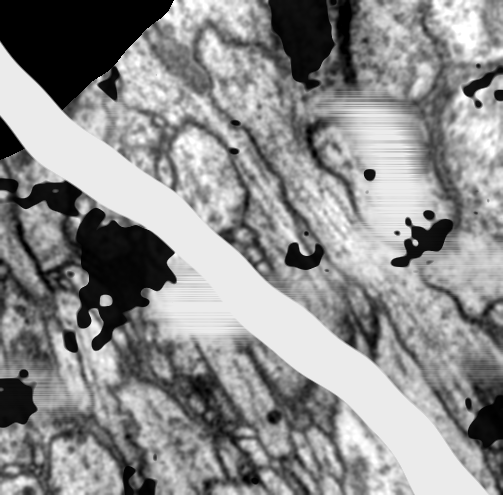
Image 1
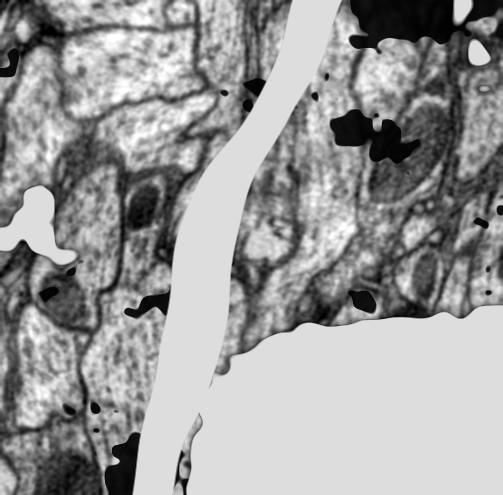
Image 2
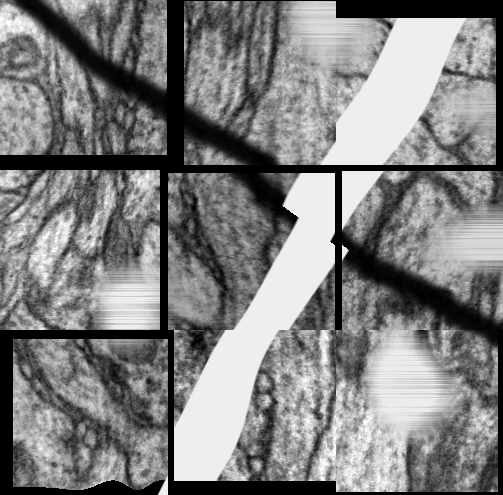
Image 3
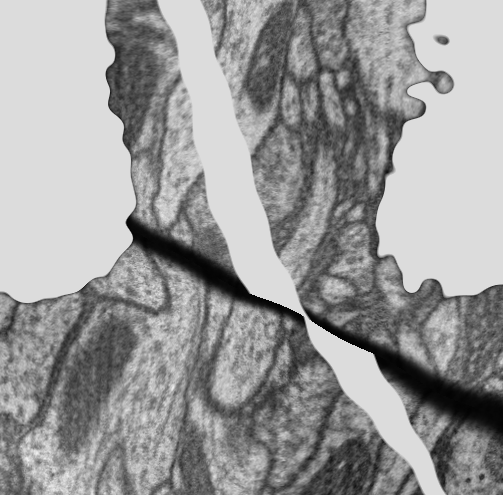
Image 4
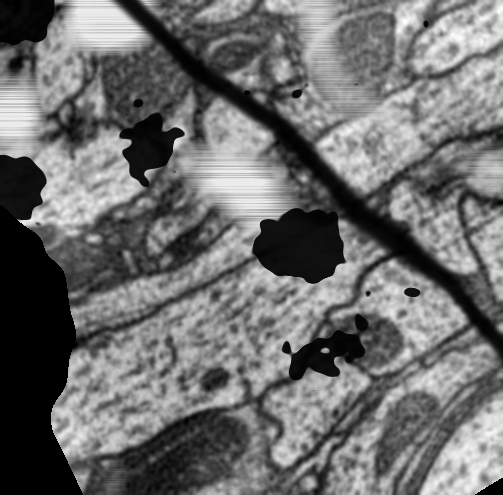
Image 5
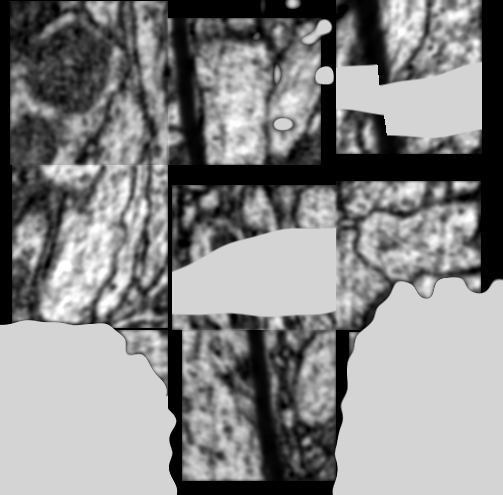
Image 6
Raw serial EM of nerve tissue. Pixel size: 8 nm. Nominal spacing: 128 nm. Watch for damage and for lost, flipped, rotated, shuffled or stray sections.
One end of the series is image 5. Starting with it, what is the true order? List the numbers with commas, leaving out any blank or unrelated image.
5, 2, 6, 3, 1, 4

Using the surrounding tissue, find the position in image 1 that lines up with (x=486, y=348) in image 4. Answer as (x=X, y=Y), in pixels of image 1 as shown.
(x=16, y=353)

